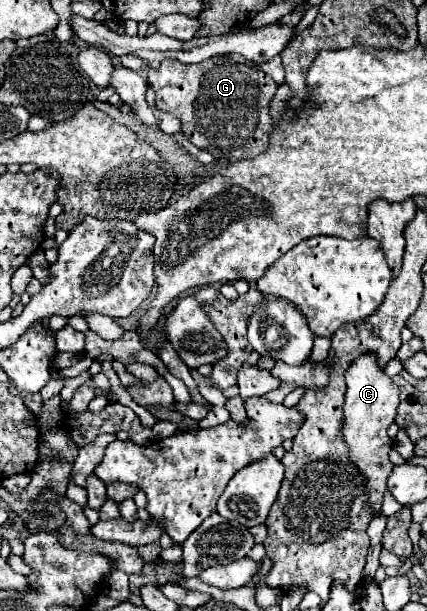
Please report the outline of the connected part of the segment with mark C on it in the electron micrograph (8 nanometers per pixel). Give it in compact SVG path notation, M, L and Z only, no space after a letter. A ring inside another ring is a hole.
M372 354L358 358L354 366L346 370L346 384L348 384L348 392L344 400L344 422L340 428L340 436L348 444L348 460L360 470L366 482L368 500L364 506L372 512L372 516L378 516L384 502L384 492L388 490L386 482L394 468L394 464L388 458L392 450L392 438L388 436L388 428L394 424L396 418L398 388L376 366L376 358L372 358Z

